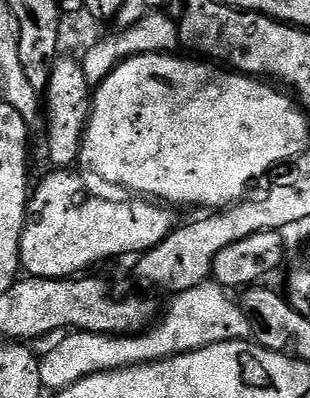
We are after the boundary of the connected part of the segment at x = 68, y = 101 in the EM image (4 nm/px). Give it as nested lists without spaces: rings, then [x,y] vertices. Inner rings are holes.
[[[59,58],[51,71],[50,83],[44,92],[44,113],[46,109],[46,145],[48,159],[56,169],[68,169],[79,160],[80,147],[88,114],[91,112],[91,87],[85,79],[81,64],[75,59]]]

